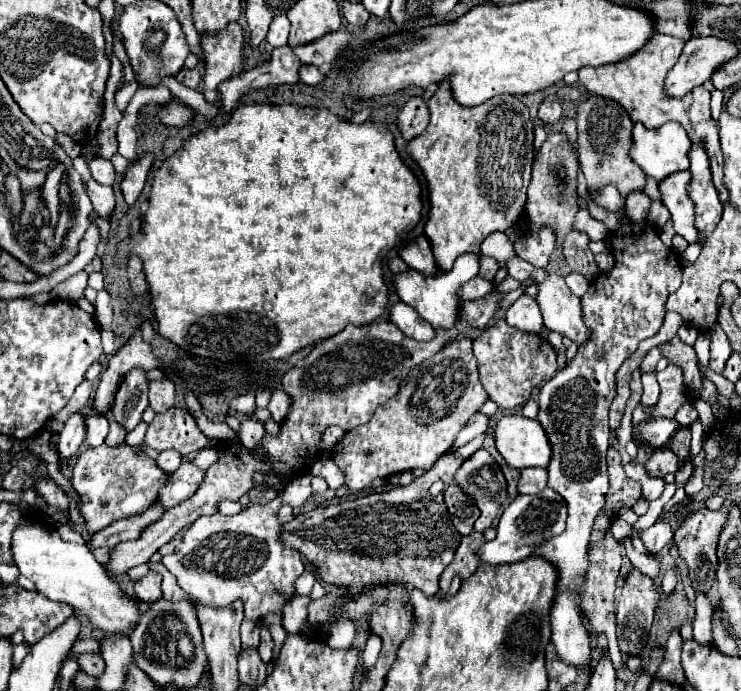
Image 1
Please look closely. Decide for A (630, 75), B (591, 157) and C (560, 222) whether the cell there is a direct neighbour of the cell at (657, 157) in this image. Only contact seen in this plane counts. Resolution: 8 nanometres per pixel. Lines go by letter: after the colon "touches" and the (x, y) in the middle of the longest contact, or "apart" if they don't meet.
A: touches (665, 123)
B: touches (630, 149)
C: apart

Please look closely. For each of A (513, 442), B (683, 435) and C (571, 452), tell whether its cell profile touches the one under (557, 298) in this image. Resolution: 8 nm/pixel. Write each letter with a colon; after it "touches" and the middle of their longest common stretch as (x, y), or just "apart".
A: apart
B: apart
C: touches (584, 323)

